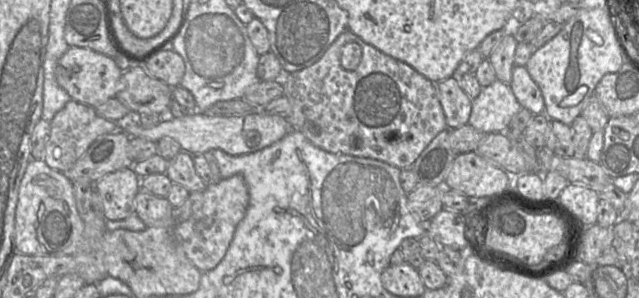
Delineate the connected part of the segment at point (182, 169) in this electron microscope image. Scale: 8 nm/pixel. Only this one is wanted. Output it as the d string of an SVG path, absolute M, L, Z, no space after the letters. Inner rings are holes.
M183 150L168 160L166 174L172 183L182 185L190 193L202 191L207 186L195 170L193 155Z

